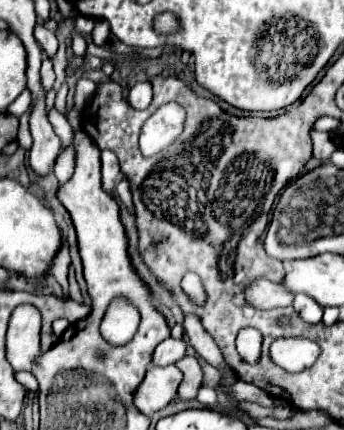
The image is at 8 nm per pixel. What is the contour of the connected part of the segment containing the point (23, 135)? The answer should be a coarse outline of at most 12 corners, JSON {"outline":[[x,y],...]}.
{"outline":[[28,115],[20,117],[18,143],[28,151],[32,135],[28,131]]}

